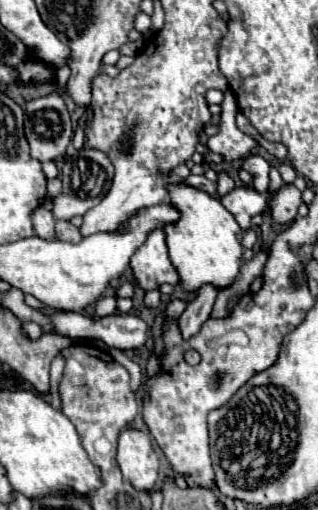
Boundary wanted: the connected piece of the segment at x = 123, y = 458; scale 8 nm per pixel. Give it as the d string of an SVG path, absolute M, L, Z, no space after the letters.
M137 429L119 433L117 463L125 481L139 491L151 491L159 477L159 455L151 445L151 437Z

